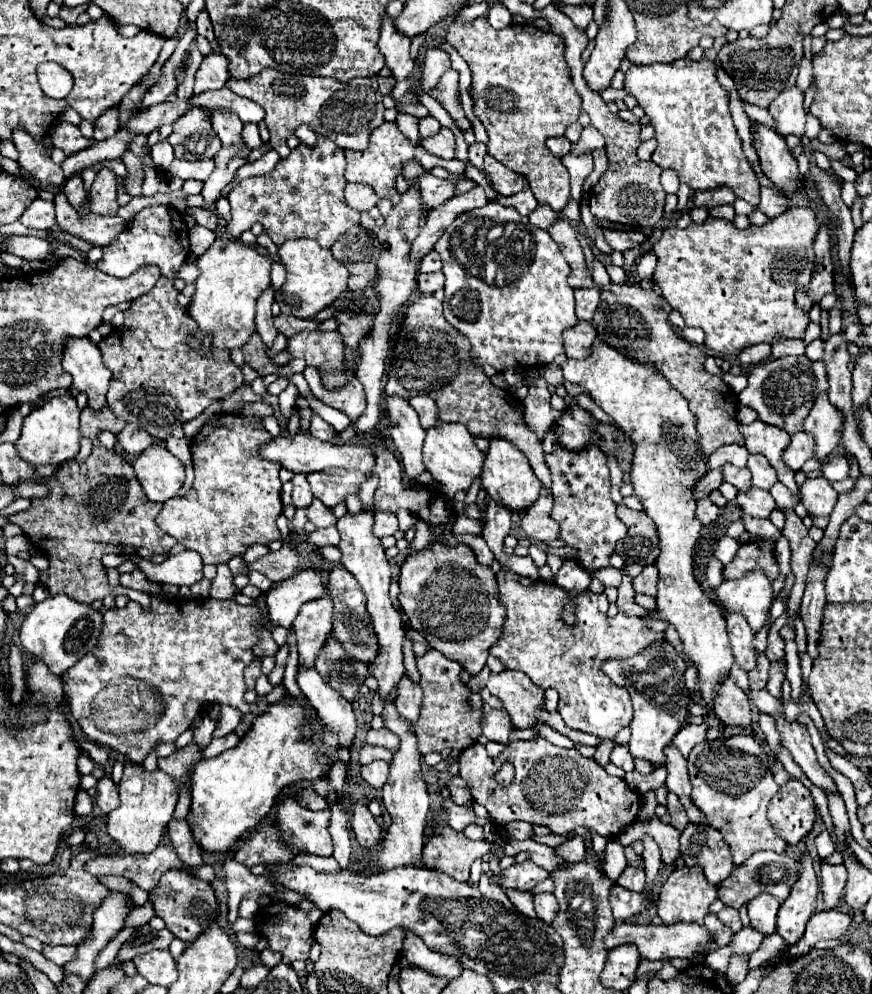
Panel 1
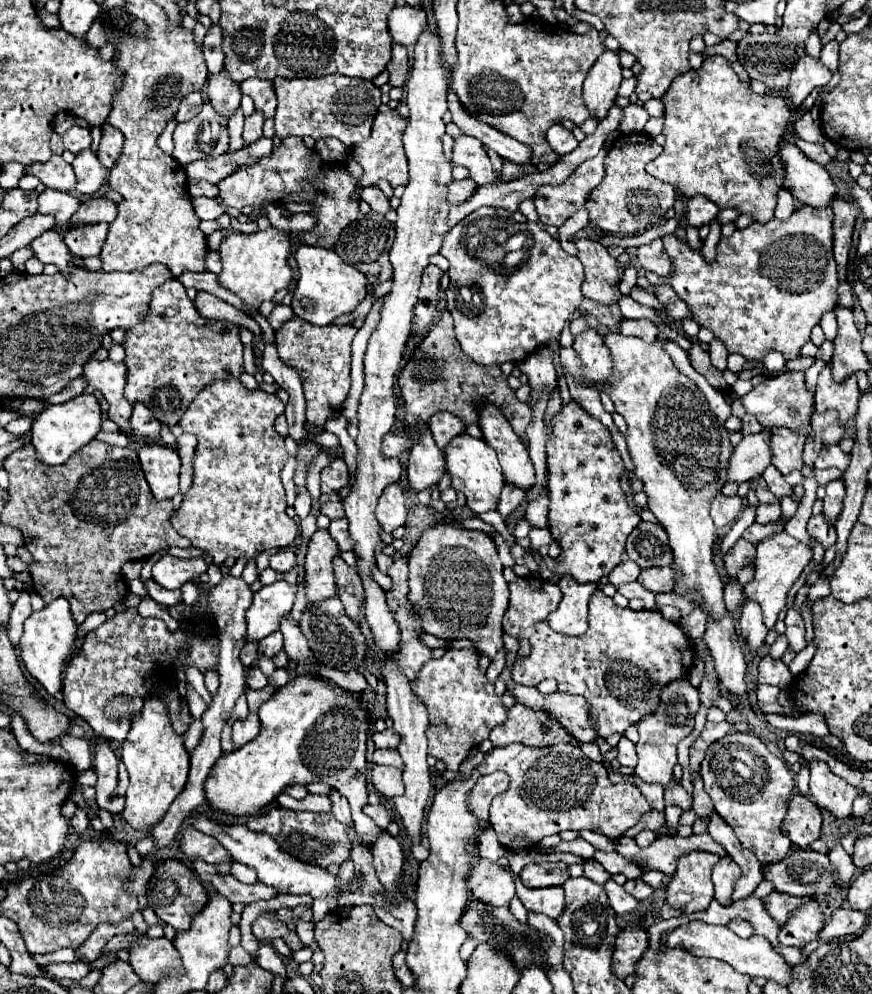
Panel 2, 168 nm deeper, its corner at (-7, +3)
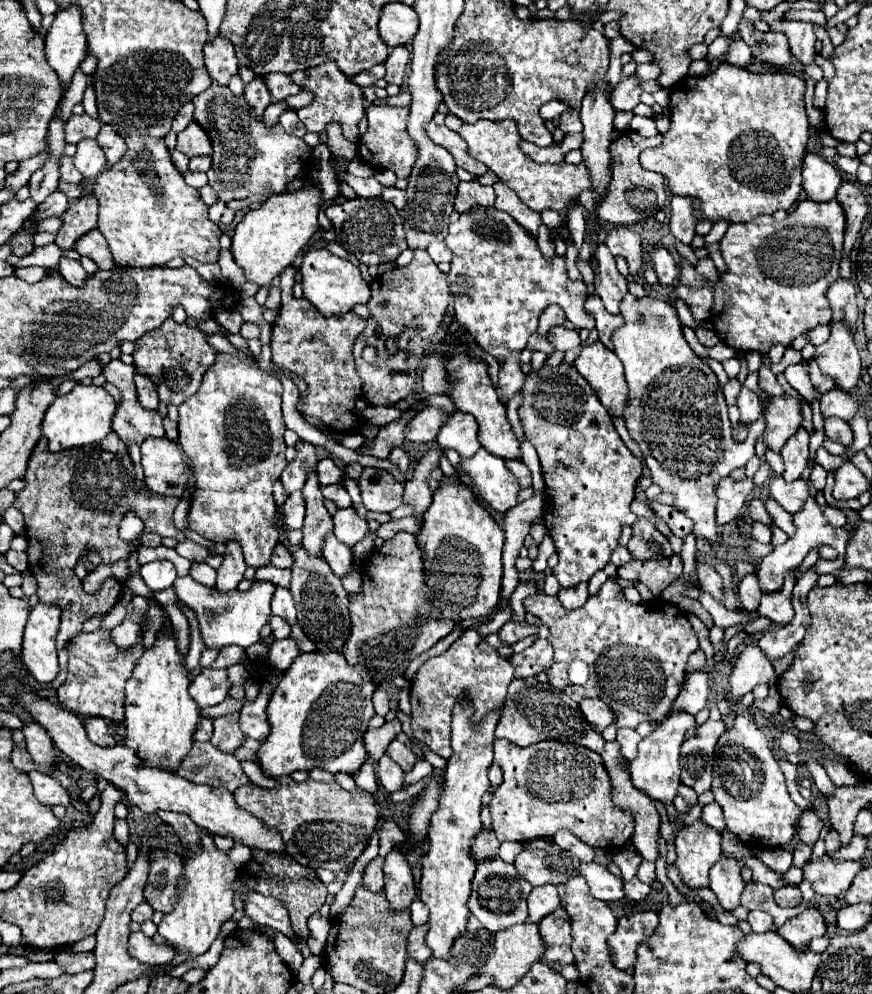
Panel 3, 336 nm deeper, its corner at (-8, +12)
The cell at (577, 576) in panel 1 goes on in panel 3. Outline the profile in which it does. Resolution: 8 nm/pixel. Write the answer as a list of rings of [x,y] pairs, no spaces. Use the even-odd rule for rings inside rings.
[[[578,584],[576,588],[560,588],[558,598],[566,610],[576,610],[588,600],[588,584]]]

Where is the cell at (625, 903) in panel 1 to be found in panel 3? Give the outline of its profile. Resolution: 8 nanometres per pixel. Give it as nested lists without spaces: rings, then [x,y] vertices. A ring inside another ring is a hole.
[[[596,862],[580,864],[580,874],[586,878],[592,896],[596,896],[598,900],[616,902],[624,898],[624,888],[622,888],[624,882],[612,872],[608,872],[606,866],[600,866]]]

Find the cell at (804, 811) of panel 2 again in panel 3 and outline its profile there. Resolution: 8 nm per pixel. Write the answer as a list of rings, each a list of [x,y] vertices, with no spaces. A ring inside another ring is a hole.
[[[814,808],[804,810],[802,816],[800,816],[800,820],[796,820],[796,834],[808,846],[814,846],[814,842],[818,840],[822,828],[824,828],[824,822],[816,816]]]

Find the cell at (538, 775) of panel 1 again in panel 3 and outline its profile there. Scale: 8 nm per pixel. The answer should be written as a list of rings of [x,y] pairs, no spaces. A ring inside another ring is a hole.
[[[494,740],[494,760],[500,764],[504,780],[500,788],[494,790],[488,804],[492,814],[492,828],[500,842],[530,842],[534,838],[552,838],[558,828],[568,828],[588,846],[598,846],[604,850],[622,848],[634,832],[632,812],[620,808],[612,800],[612,780],[604,768],[602,756],[572,742],[546,740],[526,748],[520,748],[508,740]]]

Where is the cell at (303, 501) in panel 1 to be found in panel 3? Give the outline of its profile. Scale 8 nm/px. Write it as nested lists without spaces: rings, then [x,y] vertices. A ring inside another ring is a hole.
[[[292,492],[280,510],[282,510],[282,518],[284,518],[284,528],[288,528],[288,530],[302,528],[302,522],[304,522],[304,496],[302,496],[302,492]]]

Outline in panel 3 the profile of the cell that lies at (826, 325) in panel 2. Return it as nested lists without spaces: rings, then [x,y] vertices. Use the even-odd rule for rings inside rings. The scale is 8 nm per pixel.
[[[816,326],[812,330],[812,334],[810,334],[810,344],[820,346],[820,344],[824,344],[828,340],[828,336],[830,336],[830,326]]]

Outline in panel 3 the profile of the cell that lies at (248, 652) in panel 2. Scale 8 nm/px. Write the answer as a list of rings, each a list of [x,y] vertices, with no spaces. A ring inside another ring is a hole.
[[[228,646],[228,648],[222,648],[216,662],[212,664],[212,668],[230,668],[232,664],[240,664],[246,656],[246,650],[242,648],[234,648],[234,646]]]

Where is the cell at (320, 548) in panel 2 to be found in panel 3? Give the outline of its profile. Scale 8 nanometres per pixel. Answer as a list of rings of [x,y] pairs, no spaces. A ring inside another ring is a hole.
[[[310,472],[306,486],[302,488],[306,500],[306,518],[304,518],[304,538],[302,544],[312,556],[322,556],[322,544],[332,532],[332,516],[324,506],[324,496],[320,492],[320,482],[316,472]]]

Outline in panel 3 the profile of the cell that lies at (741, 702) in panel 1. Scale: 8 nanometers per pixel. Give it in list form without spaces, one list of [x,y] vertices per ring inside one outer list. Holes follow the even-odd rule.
[[[700,564],[698,566],[698,578],[700,578],[700,586],[704,592],[708,592],[714,600],[718,600],[720,604],[724,602],[724,586],[722,586],[722,578],[720,574],[708,566],[708,564]]]

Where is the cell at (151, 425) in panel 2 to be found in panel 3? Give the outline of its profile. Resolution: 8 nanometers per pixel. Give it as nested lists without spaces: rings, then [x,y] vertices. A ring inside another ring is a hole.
[[[134,374],[134,382],[136,382],[136,390],[138,390],[138,402],[142,404],[142,408],[148,410],[158,410],[158,392],[156,386],[142,374]]]

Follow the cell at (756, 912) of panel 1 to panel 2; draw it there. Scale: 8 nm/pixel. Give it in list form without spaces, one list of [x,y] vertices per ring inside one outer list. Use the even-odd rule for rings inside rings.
[[[777,891],[771,893],[771,895],[767,895],[763,901],[765,901],[765,905],[767,905],[769,915],[771,915],[779,925],[783,925],[783,923],[789,919],[789,915],[803,905],[803,897],[793,897],[793,895],[777,893]]]

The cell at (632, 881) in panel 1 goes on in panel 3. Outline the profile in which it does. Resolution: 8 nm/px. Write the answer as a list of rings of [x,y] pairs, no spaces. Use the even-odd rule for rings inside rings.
[[[632,878],[630,882],[624,882],[624,892],[632,900],[644,900],[648,896],[648,892],[650,892],[650,886],[640,882],[638,878]]]

